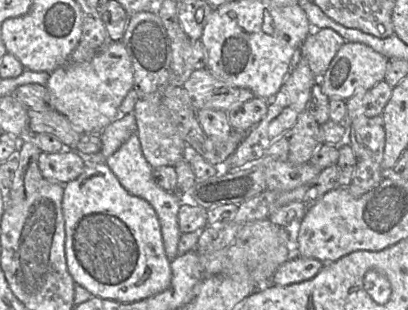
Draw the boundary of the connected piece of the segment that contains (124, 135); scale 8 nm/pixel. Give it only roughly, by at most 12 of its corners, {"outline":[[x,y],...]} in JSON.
{"outline":[[133,113],[122,115],[100,133],[101,153],[113,154],[132,135]]}

